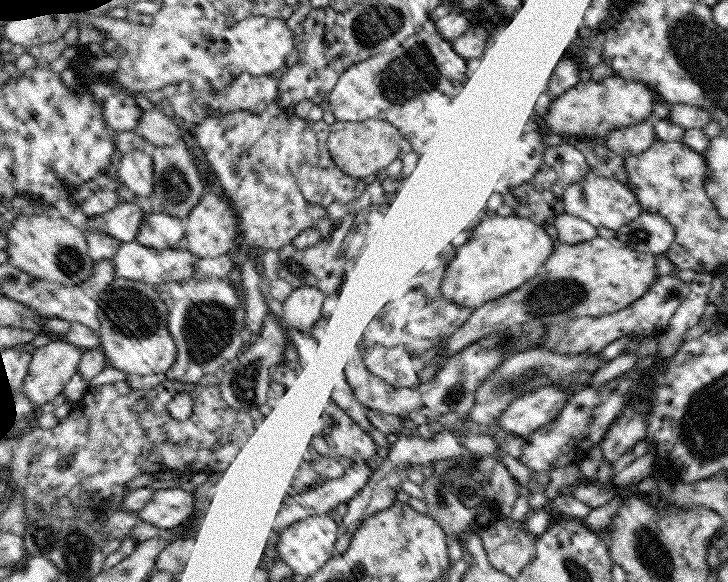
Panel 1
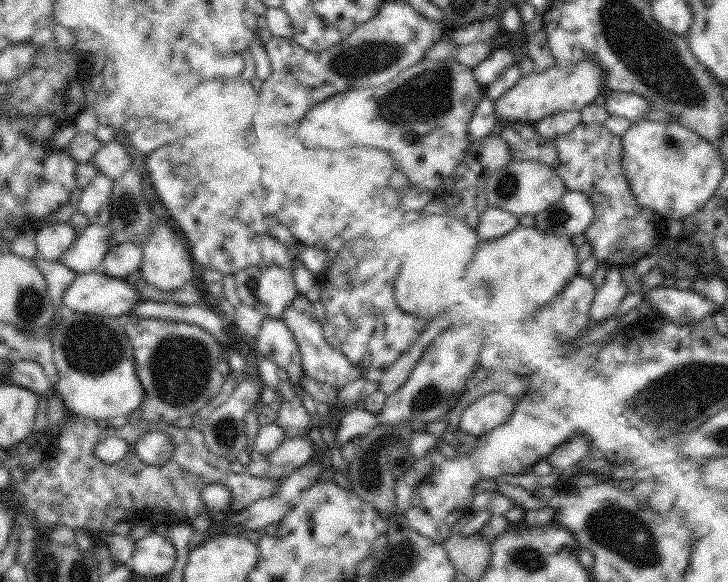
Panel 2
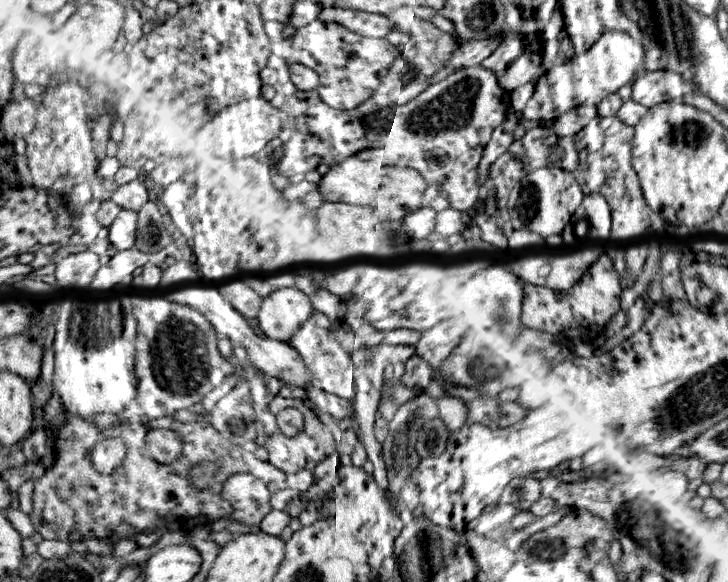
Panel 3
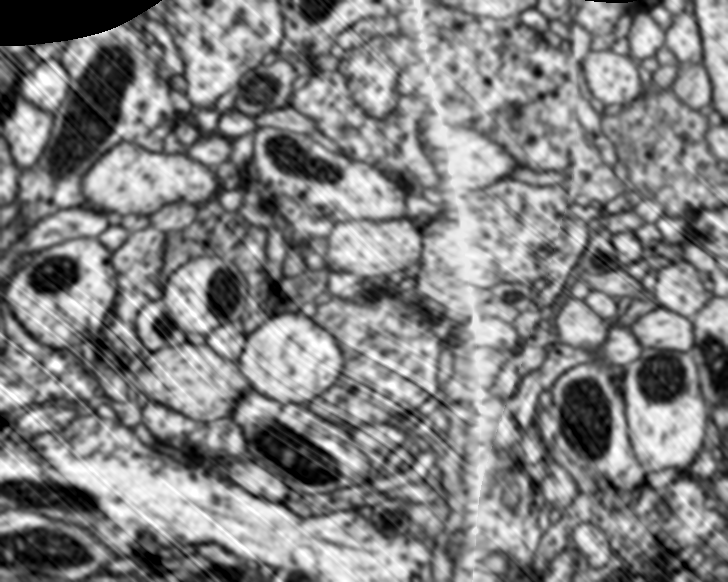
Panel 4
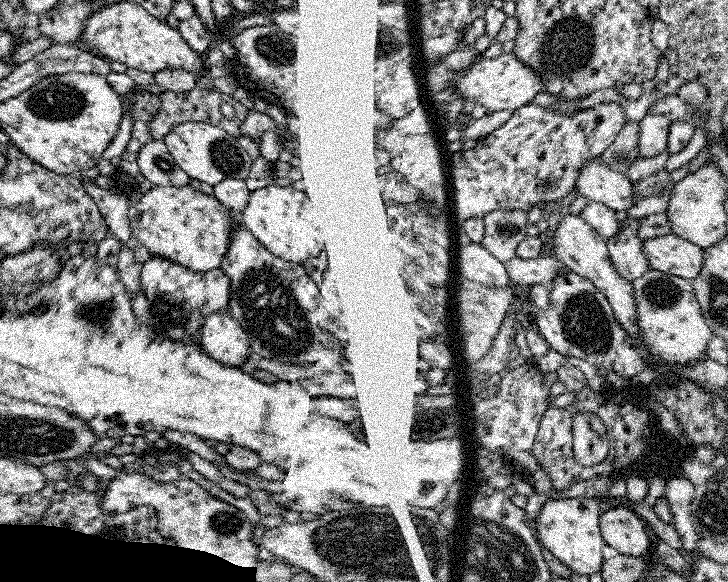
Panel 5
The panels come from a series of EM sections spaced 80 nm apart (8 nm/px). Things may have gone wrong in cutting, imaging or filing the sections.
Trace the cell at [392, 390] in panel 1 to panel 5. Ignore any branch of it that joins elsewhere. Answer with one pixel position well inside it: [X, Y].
[476, 309]

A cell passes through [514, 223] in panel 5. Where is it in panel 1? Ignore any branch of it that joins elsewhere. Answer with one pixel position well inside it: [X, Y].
[322, 264]

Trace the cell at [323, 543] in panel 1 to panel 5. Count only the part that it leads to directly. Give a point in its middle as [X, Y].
[568, 530]

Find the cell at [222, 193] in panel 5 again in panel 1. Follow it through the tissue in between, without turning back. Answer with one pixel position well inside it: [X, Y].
[573, 231]

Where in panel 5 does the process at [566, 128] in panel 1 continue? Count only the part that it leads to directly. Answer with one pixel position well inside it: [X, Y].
[126, 35]

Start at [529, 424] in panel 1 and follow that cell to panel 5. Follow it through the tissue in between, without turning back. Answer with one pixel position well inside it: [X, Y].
[221, 339]

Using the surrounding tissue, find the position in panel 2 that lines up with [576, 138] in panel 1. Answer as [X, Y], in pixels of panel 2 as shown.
[511, 128]

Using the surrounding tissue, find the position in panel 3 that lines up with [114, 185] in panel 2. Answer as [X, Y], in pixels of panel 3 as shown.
[139, 219]

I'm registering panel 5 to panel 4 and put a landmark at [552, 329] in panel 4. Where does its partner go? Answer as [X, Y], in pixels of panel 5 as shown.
[547, 240]

